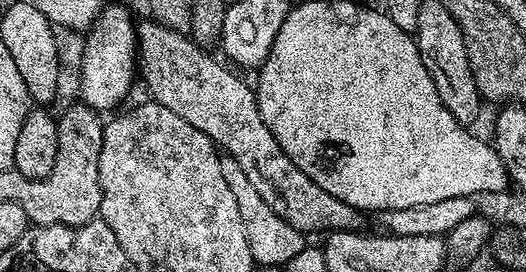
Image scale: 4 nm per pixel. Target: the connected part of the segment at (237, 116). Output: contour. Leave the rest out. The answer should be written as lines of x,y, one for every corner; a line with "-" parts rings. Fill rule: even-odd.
156,21
148,22
136,24
139,79
149,86
153,94
150,96
159,105
195,125
199,133
207,133
226,156
239,163
267,205
297,231
356,231
362,226
362,212
331,197
327,189
319,189
319,185
283,153
259,113
257,96
250,84
248,87
235,72
212,59
209,56
212,54
194,43
186,32
167,29

